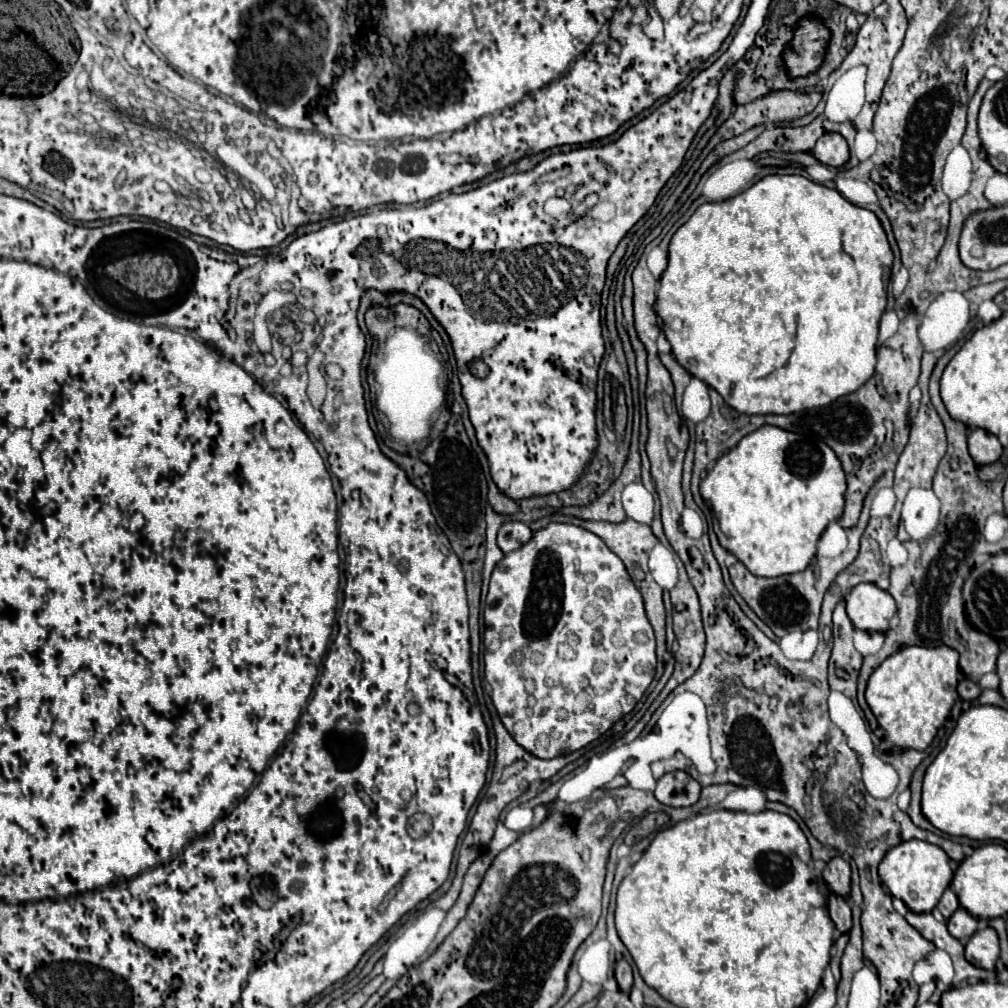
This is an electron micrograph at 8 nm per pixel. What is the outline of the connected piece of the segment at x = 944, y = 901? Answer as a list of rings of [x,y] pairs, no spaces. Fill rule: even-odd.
[[[948,888],[948,890],[942,894],[940,902],[938,902],[938,910],[942,912],[942,916],[944,916],[944,918],[950,918],[950,916],[952,916],[952,912],[954,912],[958,906],[960,906],[960,902],[958,902],[958,898],[956,898],[954,890],[952,890],[952,888]]]

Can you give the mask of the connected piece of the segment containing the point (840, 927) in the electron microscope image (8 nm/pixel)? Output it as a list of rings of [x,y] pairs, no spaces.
[[[830,894],[828,906],[830,906],[830,918],[836,924],[836,930],[840,934],[848,934],[850,928],[852,928],[852,912],[850,912],[848,902],[844,898],[840,898],[840,896]]]

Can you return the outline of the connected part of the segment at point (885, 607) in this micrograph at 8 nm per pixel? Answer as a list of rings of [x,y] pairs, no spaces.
[[[862,582],[846,596],[846,612],[854,628],[864,632],[886,632],[896,614],[896,602],[876,584]]]

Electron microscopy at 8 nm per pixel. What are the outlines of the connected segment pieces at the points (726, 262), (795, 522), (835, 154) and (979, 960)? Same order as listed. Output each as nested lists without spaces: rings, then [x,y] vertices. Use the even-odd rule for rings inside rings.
[[[766,176],[752,184],[748,190],[740,192],[734,198],[724,202],[702,204],[692,218],[678,228],[670,240],[668,268],[660,278],[660,290],[656,300],[656,314],[664,322],[682,320],[682,330],[674,332],[666,328],[666,338],[672,344],[672,354],[692,376],[704,380],[712,386],[734,410],[740,414],[753,415],[788,415],[810,408],[828,406],[830,402],[856,392],[868,382],[876,366],[876,348],[878,348],[878,322],[886,308],[886,286],[890,282],[892,270],[892,248],[888,244],[886,232],[874,212],[850,204],[836,190],[816,184],[804,176]]]
[[[760,426],[744,436],[732,450],[718,458],[712,472],[700,484],[706,504],[714,512],[714,532],[720,546],[732,552],[754,576],[784,576],[802,572],[816,556],[816,544],[830,522],[844,512],[846,474],[834,450],[824,442],[812,442],[778,426]]]
[[[824,134],[814,146],[814,158],[820,164],[842,168],[848,162],[848,144],[840,134]]]
[[[988,926],[970,936],[966,944],[966,960],[974,962],[974,966],[992,970],[996,966],[998,956],[1000,956],[1000,948],[998,948],[998,934],[994,928]]]

